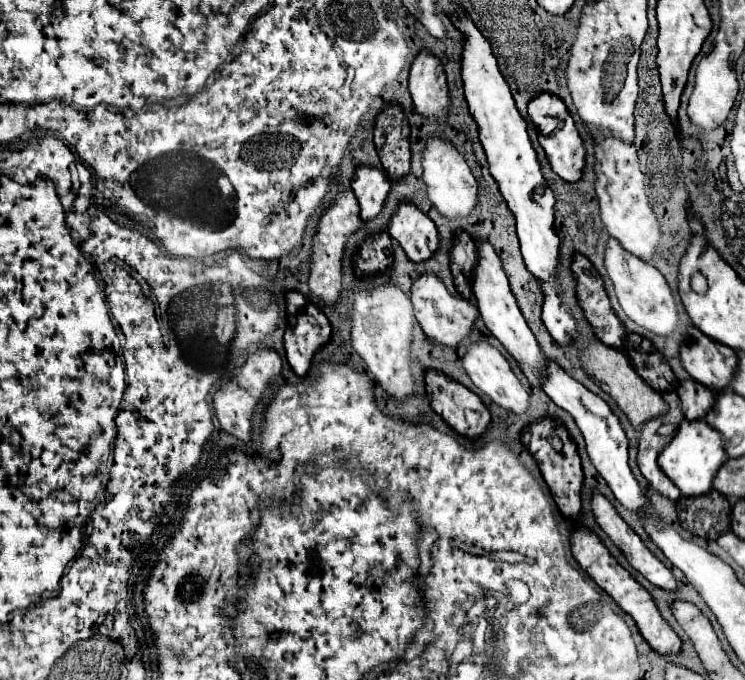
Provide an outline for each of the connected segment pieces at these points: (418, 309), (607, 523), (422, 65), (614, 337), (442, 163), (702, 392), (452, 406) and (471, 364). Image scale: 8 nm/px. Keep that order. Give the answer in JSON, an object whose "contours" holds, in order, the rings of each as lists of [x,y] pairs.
{"contours":[[[[429,272],[419,274],[419,278],[413,282],[411,286],[411,304],[413,304],[413,312],[417,322],[421,324],[423,332],[431,338],[435,338],[439,344],[447,344],[447,346],[457,346],[463,338],[469,336],[475,318],[479,316],[477,306],[473,300],[465,300],[465,298],[455,298],[447,292],[445,284]]],[[[593,490],[591,510],[597,520],[597,524],[603,528],[603,532],[613,540],[613,544],[625,554],[629,564],[641,572],[651,584],[663,588],[663,590],[675,590],[677,582],[667,566],[663,566],[651,550],[643,544],[643,540],[627,526],[627,522],[617,514],[613,504],[597,490]]],[[[421,50],[409,70],[409,92],[419,114],[429,118],[445,118],[449,96],[443,66],[435,54]]],[[[577,268],[575,292],[579,298],[579,306],[585,314],[585,320],[591,324],[595,336],[607,346],[621,348],[625,328],[609,304],[609,298],[603,288],[603,280],[587,272],[579,274],[579,268]]],[[[429,136],[423,150],[423,182],[427,184],[429,200],[437,206],[437,210],[447,216],[467,216],[477,204],[477,180],[473,178],[463,154],[451,144],[449,138]]],[[[679,380],[675,392],[681,400],[681,410],[687,420],[701,420],[715,400],[715,394],[695,380]]],[[[437,370],[425,372],[425,388],[431,408],[463,436],[479,436],[489,426],[489,410],[481,398],[459,382],[439,374]]],[[[475,342],[467,348],[465,356],[463,356],[463,368],[467,372],[467,376],[471,378],[471,382],[483,392],[487,394],[493,402],[497,402],[501,408],[515,412],[515,414],[525,414],[529,408],[529,394],[527,390],[521,386],[521,382],[517,380],[517,376],[513,374],[509,362],[503,358],[503,354],[493,348],[489,342]]]]}

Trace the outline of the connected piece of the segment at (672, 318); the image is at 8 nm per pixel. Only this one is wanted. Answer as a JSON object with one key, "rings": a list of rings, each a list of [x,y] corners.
{"rings":[[[609,238],[607,242],[607,250],[605,250],[605,270],[615,286],[615,294],[619,298],[619,304],[623,308],[623,312],[641,328],[659,334],[659,336],[667,336],[675,330],[679,316],[677,316],[677,308],[675,308],[675,300],[673,294],[663,278],[663,274],[647,264],[643,258],[637,258],[635,254],[629,254],[615,238]]]}

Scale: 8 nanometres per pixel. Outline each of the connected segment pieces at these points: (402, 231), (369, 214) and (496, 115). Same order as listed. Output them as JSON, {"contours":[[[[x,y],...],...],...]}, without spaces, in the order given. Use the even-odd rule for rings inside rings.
{"contours":[[[[399,202],[387,230],[413,262],[427,260],[439,248],[435,224],[413,202]]],[[[361,164],[355,168],[351,188],[361,206],[361,218],[371,220],[383,208],[383,202],[389,192],[389,180],[379,168],[371,164]]],[[[457,10],[451,16],[453,26],[463,34],[463,60],[461,60],[461,78],[465,88],[465,100],[469,106],[469,112],[473,120],[477,122],[479,140],[485,148],[489,172],[497,180],[499,190],[503,198],[507,200],[511,212],[517,220],[517,236],[521,242],[521,254],[525,258],[525,264],[533,276],[537,276],[543,282],[545,290],[545,304],[543,304],[543,322],[549,330],[549,334],[559,344],[569,342],[569,332],[575,336],[577,326],[571,314],[563,314],[561,296],[555,282],[555,270],[557,270],[557,258],[559,258],[559,236],[553,230],[553,194],[545,186],[545,178],[541,174],[541,166],[537,162],[537,154],[529,142],[527,136],[527,124],[521,118],[519,110],[515,108],[515,100],[511,96],[511,90],[501,76],[497,68],[497,60],[493,56],[491,44],[487,38],[477,30],[473,20],[467,16],[465,10]],[[543,186],[543,194],[537,192],[537,188]]]]}

